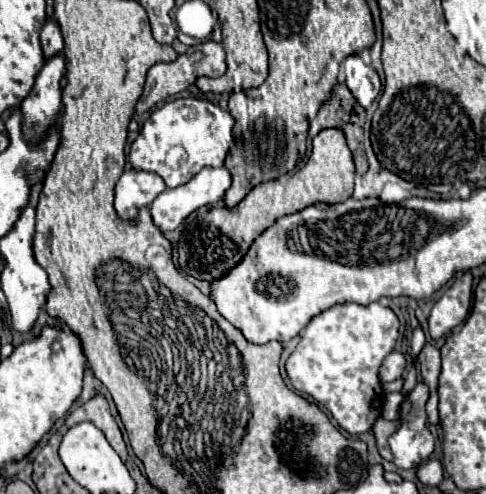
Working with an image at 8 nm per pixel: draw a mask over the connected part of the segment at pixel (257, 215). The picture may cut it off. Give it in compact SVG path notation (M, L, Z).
M336 128L324 130L314 138L314 150L304 168L290 176L290 180L272 180L258 184L248 192L248 196L232 210L224 206L210 208L198 214L180 236L178 242L178 270L184 276L194 276L196 280L214 282L228 274L246 256L248 248L266 228L270 228L278 218L294 214L312 204L340 204L352 196L354 188L354 162L346 146L344 134Z

